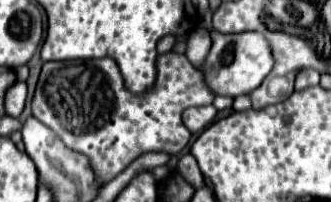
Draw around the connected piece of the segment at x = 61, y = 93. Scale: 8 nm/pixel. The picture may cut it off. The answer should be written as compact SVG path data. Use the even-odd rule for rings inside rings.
M168 52L158 58L158 80L156 88L152 92L146 92L144 96L132 96L122 82L120 70L112 58L100 58L90 60L84 64L78 62L44 62L40 80L36 86L36 94L32 100L32 116L52 128L60 138L64 138L64 144L70 144L72 150L88 154L92 168L100 182L110 182L114 176L118 176L132 160L136 160L140 154L146 152L168 152L178 154L186 148L192 134L182 124L182 112L190 106L206 106L212 104L214 92L204 82L204 76L198 68L190 64L190 60L184 54Z

